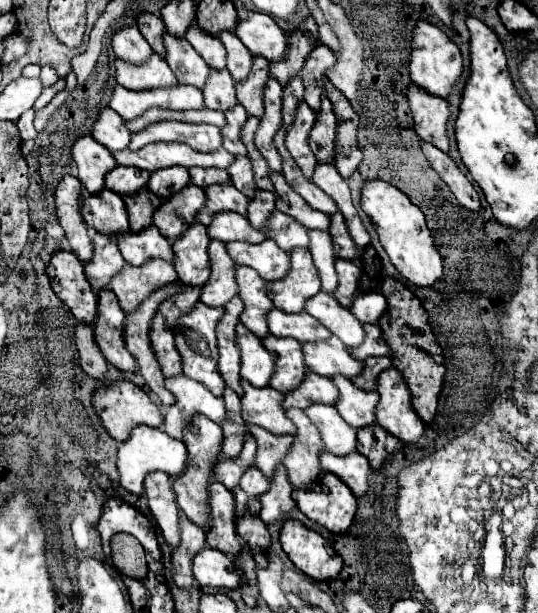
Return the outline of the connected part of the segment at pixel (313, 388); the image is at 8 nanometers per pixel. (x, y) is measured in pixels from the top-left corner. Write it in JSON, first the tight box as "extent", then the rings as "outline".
{"extent":[284,371,338,409],"outline":[[[310,371],[296,391],[286,393],[284,409],[290,409],[290,407],[306,409],[314,403],[336,405],[336,401],[338,401],[338,387],[332,383],[332,379]]]}

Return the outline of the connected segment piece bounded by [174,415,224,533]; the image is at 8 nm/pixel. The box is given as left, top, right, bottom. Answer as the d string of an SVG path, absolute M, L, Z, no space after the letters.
M196 415L192 425L186 427L184 431L184 443L186 443L186 449L188 449L188 455L190 455L190 461L188 461L188 469L174 479L174 491L176 491L176 497L178 497L178 505L180 509L186 513L186 517L200 525L206 533L210 531L212 527L212 519L210 519L210 483L214 481L214 465L220 461L222 457L222 427L216 425L214 421L202 417L202 415Z

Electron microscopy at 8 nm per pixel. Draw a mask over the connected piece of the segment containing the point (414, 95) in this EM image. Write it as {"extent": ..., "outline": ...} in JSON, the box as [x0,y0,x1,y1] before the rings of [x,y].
{"extent":[408,85,450,153],"outline":[[[410,85],[408,101],[414,115],[414,129],[420,135],[420,139],[436,145],[444,153],[450,153],[448,131],[444,127],[448,125],[450,119],[450,109],[446,99],[434,97],[418,85]]]}

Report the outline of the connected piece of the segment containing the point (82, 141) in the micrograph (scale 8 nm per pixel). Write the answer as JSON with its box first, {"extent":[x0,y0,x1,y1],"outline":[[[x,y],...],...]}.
{"extent":[72,135,118,195],"outline":[[[90,135],[80,137],[74,143],[72,157],[78,165],[78,179],[90,195],[98,195],[98,191],[104,189],[106,171],[118,167],[118,161],[112,157],[112,153]]]}

